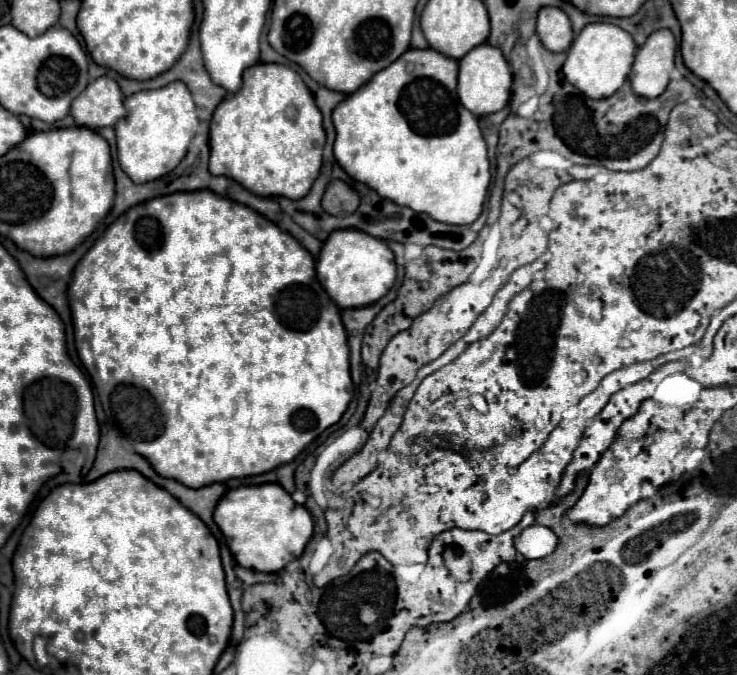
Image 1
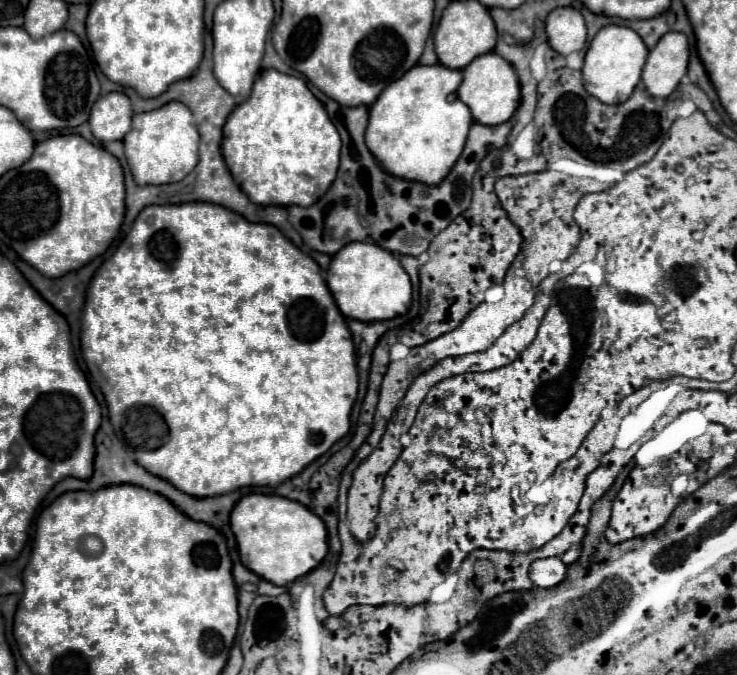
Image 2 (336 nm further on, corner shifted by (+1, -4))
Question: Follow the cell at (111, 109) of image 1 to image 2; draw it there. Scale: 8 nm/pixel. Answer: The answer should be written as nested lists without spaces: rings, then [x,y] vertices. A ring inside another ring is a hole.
[[[108,93],[94,103],[88,123],[98,141],[120,141],[130,131],[132,115],[130,99],[124,93]]]

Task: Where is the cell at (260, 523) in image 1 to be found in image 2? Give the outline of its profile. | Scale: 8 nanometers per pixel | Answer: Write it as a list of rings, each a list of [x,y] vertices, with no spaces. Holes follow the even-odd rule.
[[[250,493],[242,497],[230,517],[242,563],[274,585],[288,585],[320,565],[328,553],[326,525],[308,507],[280,495]]]

